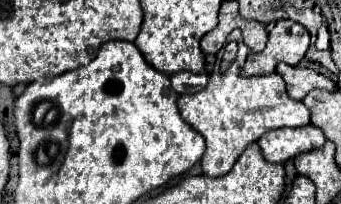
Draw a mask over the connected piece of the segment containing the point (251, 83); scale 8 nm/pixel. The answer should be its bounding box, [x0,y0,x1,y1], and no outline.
[177,31,309,177]

